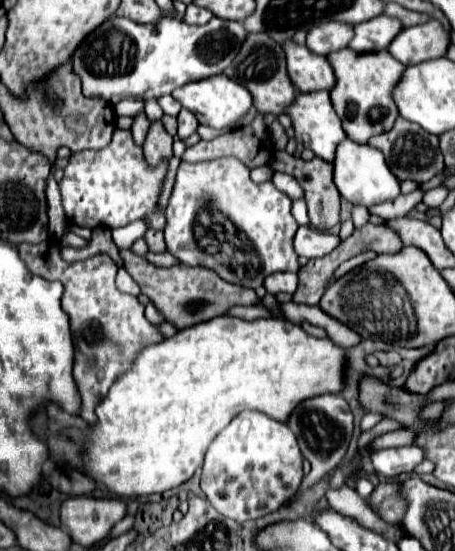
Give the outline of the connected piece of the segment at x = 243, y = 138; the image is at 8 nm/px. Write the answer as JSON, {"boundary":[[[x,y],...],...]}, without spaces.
{"boundary":[[[256,114],[256,118],[244,128],[220,134],[208,142],[200,140],[198,144],[186,148],[182,160],[204,162],[204,160],[216,160],[222,156],[236,156],[240,162],[244,162],[252,170],[258,166],[266,166],[266,162],[270,162],[272,158],[272,152],[274,152],[274,146],[270,142],[264,116]]]}

